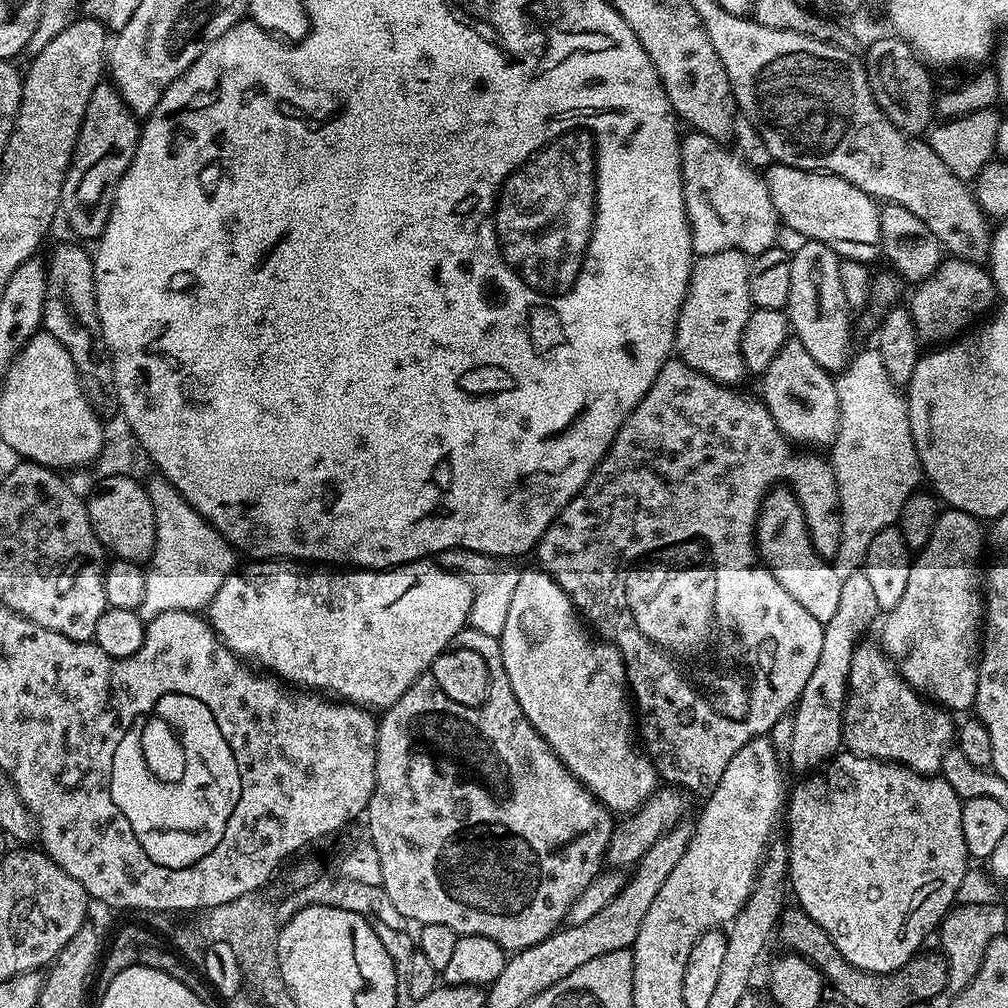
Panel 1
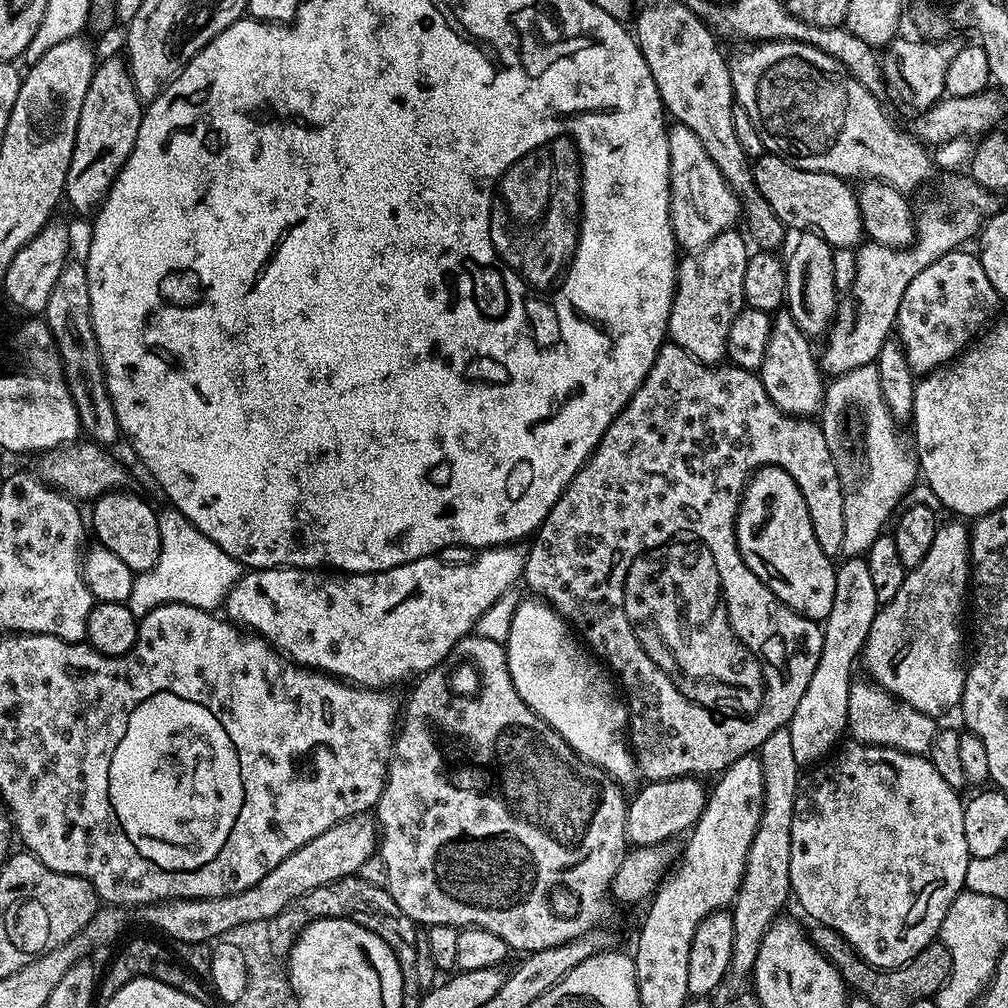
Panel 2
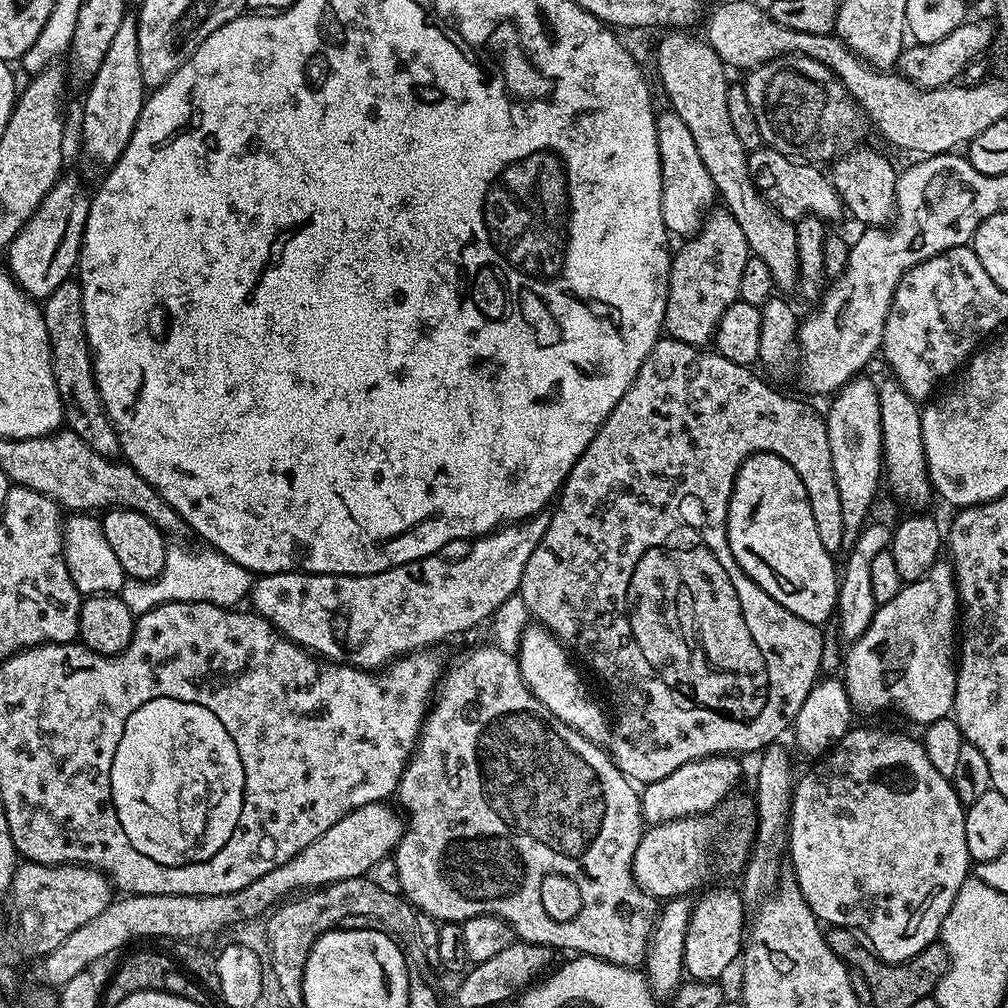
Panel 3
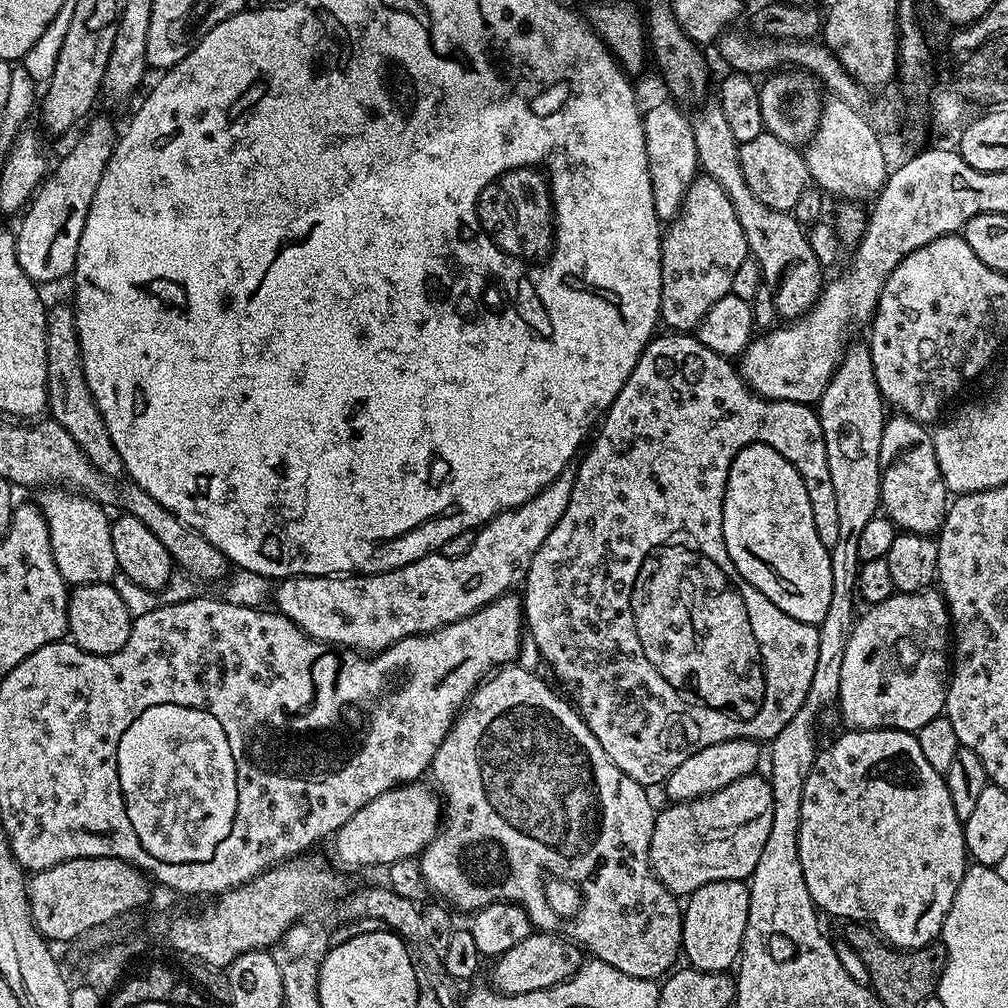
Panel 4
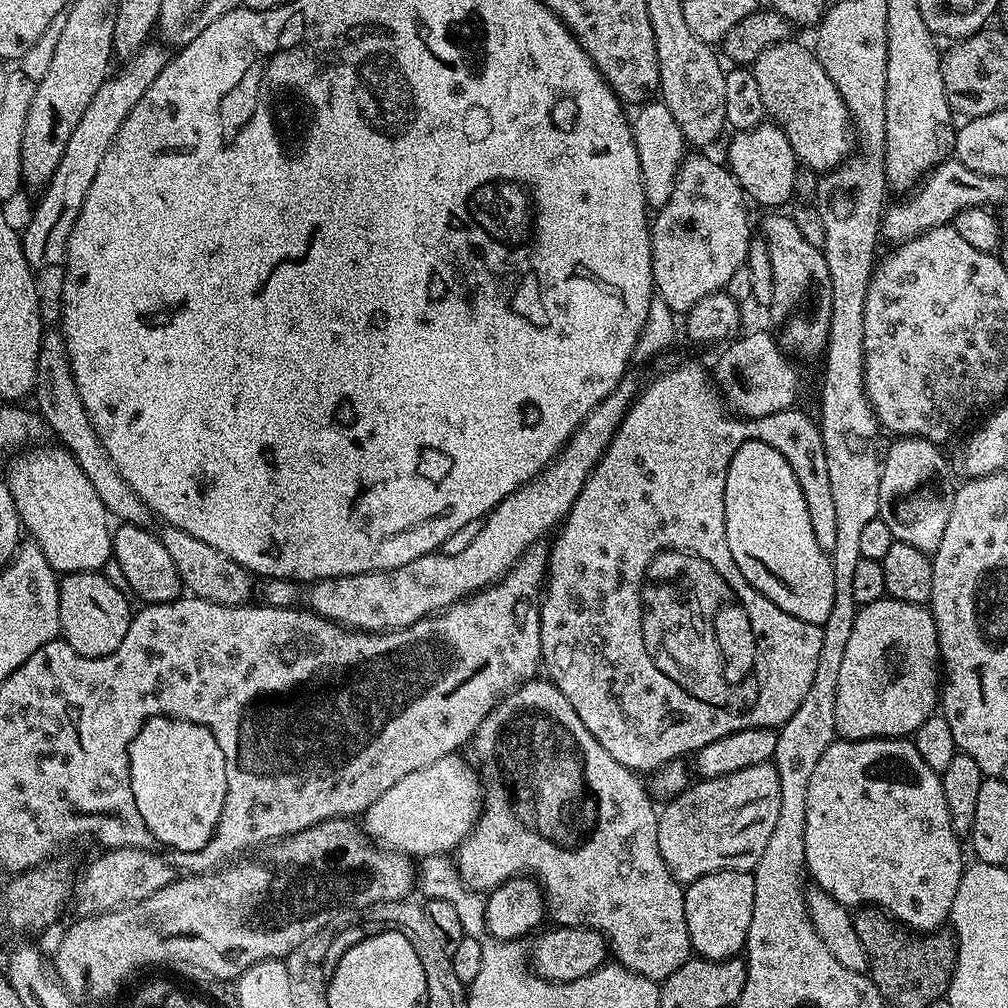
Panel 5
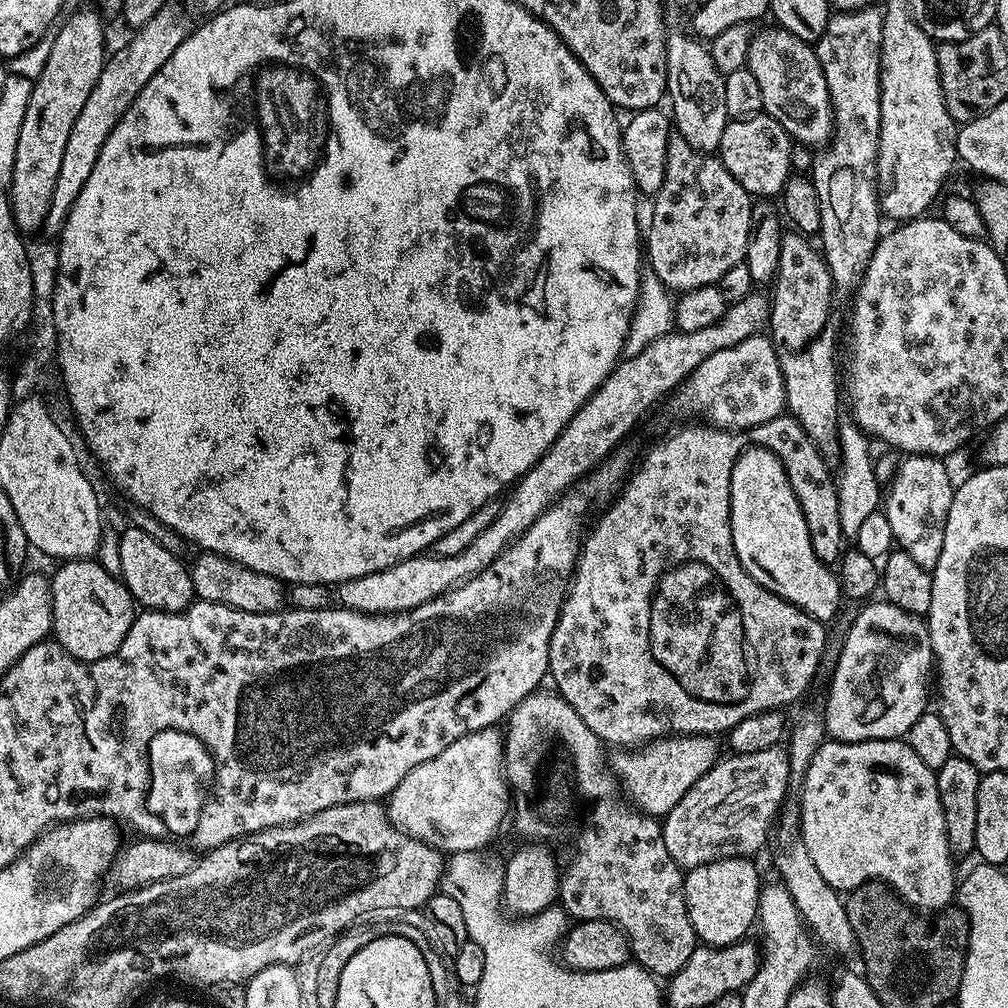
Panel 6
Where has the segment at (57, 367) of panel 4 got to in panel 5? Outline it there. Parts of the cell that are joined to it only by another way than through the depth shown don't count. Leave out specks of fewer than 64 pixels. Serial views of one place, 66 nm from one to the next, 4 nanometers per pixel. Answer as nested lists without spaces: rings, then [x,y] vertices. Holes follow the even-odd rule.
[[[45,331],[44,339],[40,342],[34,385],[35,396],[35,411],[44,419],[47,431],[51,435],[53,432],[60,439],[57,441],[76,459],[82,474],[90,478],[90,486],[94,486],[98,498],[102,498],[102,506],[106,506],[109,517],[116,519],[117,516],[117,521],[151,529],[154,513],[145,506],[142,498],[138,498],[138,494],[134,494],[130,482],[126,482],[126,478],[118,474],[118,466],[114,466],[110,454],[106,454],[106,446],[102,446],[102,438],[98,438],[90,422],[90,414],[86,406],[82,406],[82,398],[78,398],[78,382],[74,382],[74,370],[70,366],[70,354],[66,350],[63,331]]]

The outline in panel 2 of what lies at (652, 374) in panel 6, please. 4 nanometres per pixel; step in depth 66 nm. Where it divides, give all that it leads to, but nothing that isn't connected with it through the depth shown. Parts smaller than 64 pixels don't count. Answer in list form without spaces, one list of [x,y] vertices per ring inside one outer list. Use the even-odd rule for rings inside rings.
[[[523,543],[502,544],[498,548],[486,548],[475,553],[476,561],[473,564],[447,564],[440,560],[439,555],[423,556],[414,562],[406,562],[402,566],[394,566],[390,570],[381,572],[358,572],[355,574],[329,574],[324,570],[313,570],[311,568],[253,568],[245,571],[241,575],[240,581],[230,590],[226,601],[227,619],[233,625],[247,630],[269,644],[278,652],[283,652],[288,659],[294,661],[305,668],[323,672],[330,676],[335,676],[349,684],[355,684],[362,688],[373,690],[391,689],[391,684],[400,684],[407,676],[411,678],[419,677],[421,674],[431,672],[432,669],[440,667],[452,654],[452,649],[456,647],[459,640],[464,639],[479,625],[482,614],[498,602],[498,598],[509,595],[513,591],[512,587],[521,583],[528,557],[528,548]]]

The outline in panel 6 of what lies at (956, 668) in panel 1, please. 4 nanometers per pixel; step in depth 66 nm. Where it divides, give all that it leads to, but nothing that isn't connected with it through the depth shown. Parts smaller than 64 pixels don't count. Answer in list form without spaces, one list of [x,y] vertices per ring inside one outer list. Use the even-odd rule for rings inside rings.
[[[868,602],[848,630],[840,648],[832,681],[828,684],[828,701],[822,707],[824,731],[833,740],[866,742],[867,740],[899,740],[907,737],[910,726],[929,707],[928,683],[934,680],[934,661],[927,623],[891,602]]]

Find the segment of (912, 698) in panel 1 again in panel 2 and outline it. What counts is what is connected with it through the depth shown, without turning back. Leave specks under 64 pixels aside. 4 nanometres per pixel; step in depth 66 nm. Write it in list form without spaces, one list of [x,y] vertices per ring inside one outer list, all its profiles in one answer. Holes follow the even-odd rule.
[[[857,679],[849,692],[849,716],[847,731],[858,744],[877,744],[887,748],[897,748],[903,752],[924,754],[931,749],[938,731],[933,717],[914,710],[897,696],[892,696],[884,688],[879,688],[871,679]]]

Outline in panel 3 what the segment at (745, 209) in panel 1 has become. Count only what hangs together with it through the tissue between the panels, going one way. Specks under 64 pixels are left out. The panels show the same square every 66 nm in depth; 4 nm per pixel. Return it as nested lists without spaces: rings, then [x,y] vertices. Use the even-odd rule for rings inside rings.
[[[661,111],[656,118],[656,129],[662,174],[662,222],[673,237],[695,236],[704,223],[705,210],[711,209],[712,200],[717,199],[716,187],[698,155],[698,146],[694,146],[694,134],[690,134],[686,122],[676,112]]]

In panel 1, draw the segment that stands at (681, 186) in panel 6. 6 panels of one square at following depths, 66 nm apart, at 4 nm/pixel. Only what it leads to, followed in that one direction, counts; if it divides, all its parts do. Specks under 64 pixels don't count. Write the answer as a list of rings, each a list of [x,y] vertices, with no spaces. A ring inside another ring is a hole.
[[[731,248],[718,250],[718,254],[706,254],[699,257],[692,265],[690,282],[686,290],[686,298],[680,307],[678,322],[676,323],[675,355],[686,366],[706,374],[714,382],[729,386],[743,385],[746,369],[740,343],[742,330],[746,330],[746,322],[754,310],[750,296],[750,258],[744,252]]]

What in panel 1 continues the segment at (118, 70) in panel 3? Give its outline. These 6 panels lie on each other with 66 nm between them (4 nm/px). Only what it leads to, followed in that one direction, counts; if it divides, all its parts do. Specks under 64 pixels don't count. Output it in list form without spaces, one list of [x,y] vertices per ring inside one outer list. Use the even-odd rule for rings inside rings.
[[[101,82],[90,94],[60,195],[62,220],[68,223],[74,235],[81,236],[76,237],[81,241],[95,242],[106,230],[116,187],[118,182],[122,182],[122,174],[126,174],[134,158],[141,127],[141,121],[126,106],[111,83]]]

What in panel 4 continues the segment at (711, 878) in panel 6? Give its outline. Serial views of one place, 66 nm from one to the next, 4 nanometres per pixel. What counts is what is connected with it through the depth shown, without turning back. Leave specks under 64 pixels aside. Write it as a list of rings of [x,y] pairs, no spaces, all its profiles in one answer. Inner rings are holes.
[[[743,880],[706,882],[706,886],[694,890],[682,908],[683,959],[698,971],[727,973],[740,959],[749,914],[750,894]]]

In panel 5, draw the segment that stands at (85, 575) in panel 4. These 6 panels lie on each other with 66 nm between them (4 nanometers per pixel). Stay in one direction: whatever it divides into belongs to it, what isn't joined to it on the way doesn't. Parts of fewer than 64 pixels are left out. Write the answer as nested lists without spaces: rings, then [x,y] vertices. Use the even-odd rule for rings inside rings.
[[[29,447],[7,465],[6,479],[10,494],[14,494],[14,506],[18,506],[23,531],[32,535],[29,537],[58,574],[101,571],[104,563],[113,559],[113,529],[108,528],[110,517],[106,506],[102,506],[102,498],[90,486],[90,478],[82,474],[67,448],[44,447]]]

